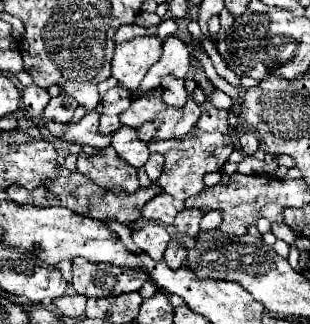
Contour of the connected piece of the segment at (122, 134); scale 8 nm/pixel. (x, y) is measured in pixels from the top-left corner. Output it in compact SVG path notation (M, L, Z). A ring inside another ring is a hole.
M121 126L117 132L113 132L111 138L113 138L111 146L119 154L119 158L123 158L127 164L131 164L133 168L141 168L147 162L149 148L147 142L139 140L137 128Z

